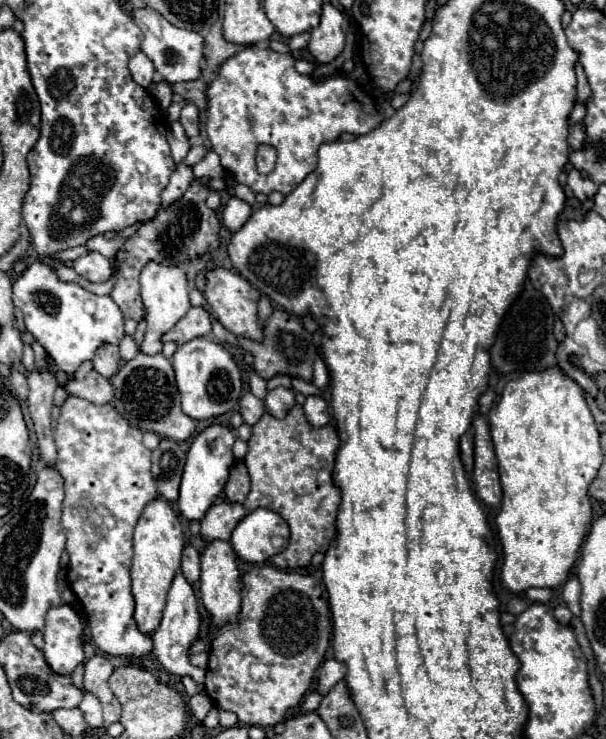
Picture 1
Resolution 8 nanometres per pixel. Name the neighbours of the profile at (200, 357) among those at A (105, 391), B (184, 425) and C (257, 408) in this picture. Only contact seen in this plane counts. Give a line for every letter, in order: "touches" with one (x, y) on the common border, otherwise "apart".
A: apart
B: touches (179, 394)
C: touches (239, 399)

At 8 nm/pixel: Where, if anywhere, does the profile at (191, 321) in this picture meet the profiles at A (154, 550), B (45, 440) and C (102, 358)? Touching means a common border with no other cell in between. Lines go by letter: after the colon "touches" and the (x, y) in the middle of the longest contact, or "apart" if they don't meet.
A: apart
B: apart
C: apart

